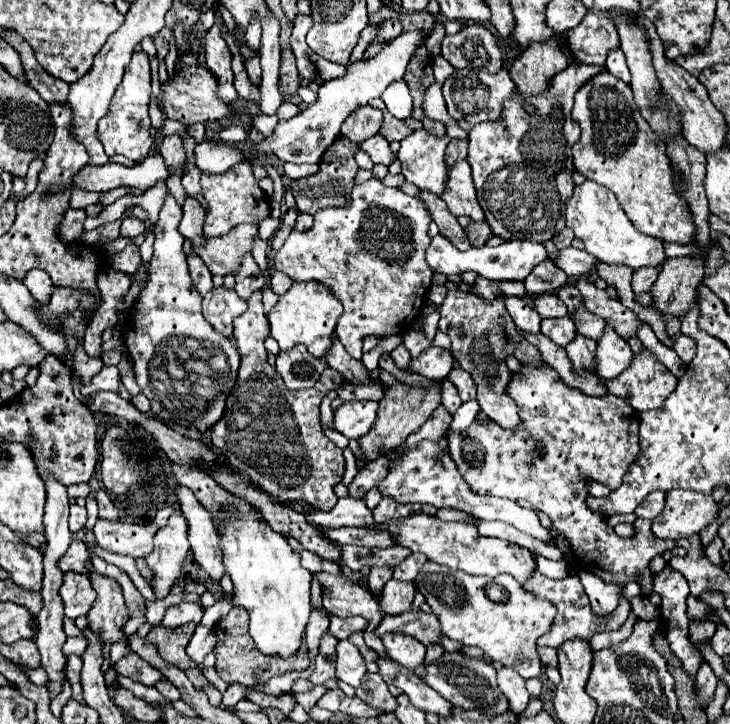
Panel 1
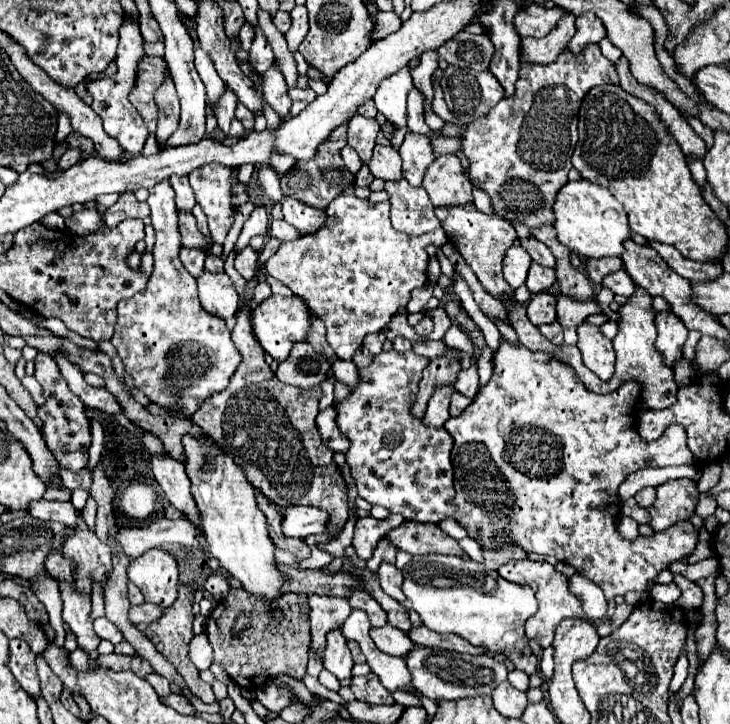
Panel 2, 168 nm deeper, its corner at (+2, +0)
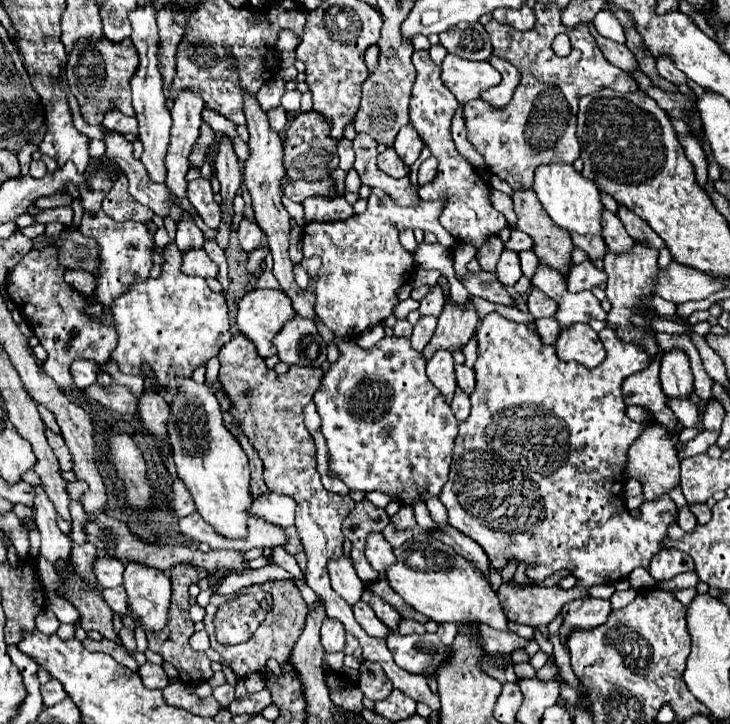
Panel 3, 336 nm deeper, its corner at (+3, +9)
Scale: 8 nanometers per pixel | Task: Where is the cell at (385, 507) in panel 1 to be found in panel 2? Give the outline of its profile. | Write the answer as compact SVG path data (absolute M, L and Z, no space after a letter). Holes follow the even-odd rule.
M390 514L388 520L376 520L376 518L366 518L356 522L356 530L354 530L354 538L352 538L352 546L358 554L360 560L370 560L376 544L380 538L386 536L386 532L390 532L390 528L396 528L398 524L402 524L404 518L398 514Z

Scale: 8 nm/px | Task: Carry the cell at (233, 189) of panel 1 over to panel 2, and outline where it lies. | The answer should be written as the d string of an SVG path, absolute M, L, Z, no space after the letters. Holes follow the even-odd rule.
M204 164L190 172L190 186L196 194L196 204L208 218L214 244L222 244L234 222L234 208L230 206L230 188L234 186L232 170L222 164Z

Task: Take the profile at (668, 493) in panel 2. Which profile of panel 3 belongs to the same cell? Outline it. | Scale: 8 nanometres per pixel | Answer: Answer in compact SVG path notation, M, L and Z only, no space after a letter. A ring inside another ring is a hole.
M653 421L649 425L645 425L645 433L641 433L637 443L633 443L633 449L629 449L629 463L627 463L625 471L629 477L641 481L645 501L655 501L661 495L669 495L671 489L681 485L681 473L679 473L681 469L679 469L677 451L663 427L659 427Z

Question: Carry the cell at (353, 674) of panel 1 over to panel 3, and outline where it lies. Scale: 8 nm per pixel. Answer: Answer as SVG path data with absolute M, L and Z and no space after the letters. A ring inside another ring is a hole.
M325 619L321 625L321 643L325 653L339 653L345 647L345 629L333 619Z

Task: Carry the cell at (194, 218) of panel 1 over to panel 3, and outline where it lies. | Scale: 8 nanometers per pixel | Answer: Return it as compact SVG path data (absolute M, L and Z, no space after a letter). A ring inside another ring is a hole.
M183 89L171 107L173 129L169 143L169 159L167 163L167 181L165 185L179 197L187 197L187 171L189 171L189 155L199 137L203 99L197 91Z

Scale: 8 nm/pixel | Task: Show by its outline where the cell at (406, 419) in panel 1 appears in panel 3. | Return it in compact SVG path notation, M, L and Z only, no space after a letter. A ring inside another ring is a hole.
M447 301L443 313L439 315L437 331L429 345L423 349L423 357L429 361L431 355L435 355L435 351L439 349L447 349L451 353L463 349L465 343L475 335L475 323L477 313L471 307L471 303L467 303L465 307L457 307L451 301Z

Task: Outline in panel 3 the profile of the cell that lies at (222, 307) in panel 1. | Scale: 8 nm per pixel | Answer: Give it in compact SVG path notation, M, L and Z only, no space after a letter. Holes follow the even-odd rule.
M195 249L195 251L187 251L183 255L183 273L187 275L197 275L203 279L217 279L219 277L219 267L207 257L207 253L203 249Z

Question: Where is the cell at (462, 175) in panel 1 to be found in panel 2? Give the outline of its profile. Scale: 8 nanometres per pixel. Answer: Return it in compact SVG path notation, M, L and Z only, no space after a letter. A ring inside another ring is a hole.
M454 154L434 158L426 170L422 188L428 192L434 206L472 202L472 184Z

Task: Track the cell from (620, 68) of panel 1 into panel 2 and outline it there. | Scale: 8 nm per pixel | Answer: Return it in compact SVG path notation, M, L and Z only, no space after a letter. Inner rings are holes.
M602 38L598 44L600 44L602 54L604 54L610 62L616 62L616 60L622 56L622 52L618 52L618 48L614 48L614 44L610 44L608 38Z

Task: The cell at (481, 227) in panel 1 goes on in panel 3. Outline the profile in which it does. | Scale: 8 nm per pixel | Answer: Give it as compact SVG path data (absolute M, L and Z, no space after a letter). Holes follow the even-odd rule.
M415 51L413 53L413 65L417 69L417 79L413 85L413 97L409 105L409 117L411 125L421 135L423 143L431 149L431 153L439 159L439 173L433 179L433 183L427 183L419 187L419 197L423 201L445 201L441 211L441 225L453 235L455 241L471 243L477 251L491 239L497 237L499 231L507 229L509 223L505 215L501 215L493 205L489 203L489 189L485 181L479 177L479 173L473 169L473 165L459 155L455 149L455 143L451 141L451 119L459 107L453 93L445 87L441 81L441 69L431 61L427 51Z

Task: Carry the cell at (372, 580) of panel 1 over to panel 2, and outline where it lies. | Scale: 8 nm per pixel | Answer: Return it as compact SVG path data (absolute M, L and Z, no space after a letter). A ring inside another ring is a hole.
M382 538L382 540L378 542L378 546L376 546L376 550L374 550L372 560L368 562L368 570L376 572L382 560L386 560L386 562L392 562L392 564L394 564L394 560L396 560L396 552L398 552L398 548L394 548L394 544L390 544L390 540Z

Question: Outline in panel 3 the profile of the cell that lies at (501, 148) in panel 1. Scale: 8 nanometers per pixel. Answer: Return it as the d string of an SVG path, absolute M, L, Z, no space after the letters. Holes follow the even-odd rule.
M537 3L533 9L537 23L529 31L517 31L495 19L485 25L493 43L493 55L505 57L523 73L509 105L497 109L483 99L475 99L463 107L469 143L485 159L487 171L509 183L515 191L533 189L533 173L539 165L573 163L579 157L579 143L575 137L579 97L601 87L613 87L621 93L637 91L635 79L625 75L625 71L617 71L617 67L605 59L595 37L589 33L589 23L567 29L555 5ZM559 33L571 39L571 53L567 57L557 57L551 49L551 41Z

